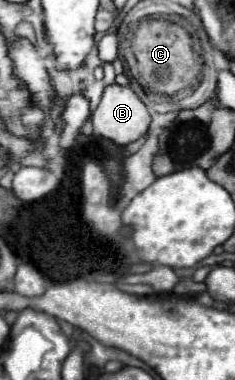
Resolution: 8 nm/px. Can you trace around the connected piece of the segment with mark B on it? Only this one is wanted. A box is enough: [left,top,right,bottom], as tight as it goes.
[91,86,151,146]

